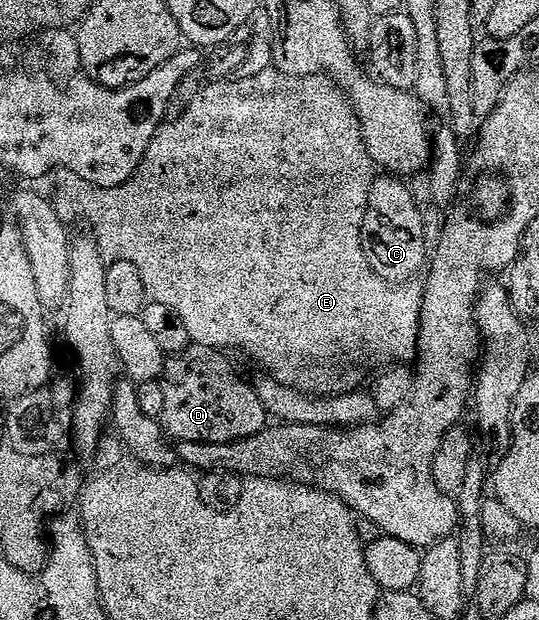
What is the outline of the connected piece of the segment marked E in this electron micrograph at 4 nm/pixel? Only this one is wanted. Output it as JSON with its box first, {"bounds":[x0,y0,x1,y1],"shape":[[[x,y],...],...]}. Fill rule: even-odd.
{"bounds":[52,67,424,396],"shape":[[[275,67],[264,70],[264,74],[260,74],[256,78],[248,78],[247,80],[235,80],[231,78],[210,82],[207,85],[207,88],[183,110],[182,117],[179,120],[172,121],[173,119],[171,119],[159,131],[158,135],[152,138],[152,142],[148,146],[148,150],[144,154],[144,158],[140,162],[136,174],[128,182],[124,182],[115,188],[97,188],[81,180],[80,174],[65,170],[59,171],[56,176],[58,181],[54,184],[54,192],[52,191],[56,214],[68,226],[74,226],[77,220],[83,220],[84,223],[90,224],[91,229],[89,228],[89,231],[94,239],[98,241],[98,248],[107,261],[132,262],[136,266],[136,270],[140,270],[140,278],[144,278],[144,290],[147,297],[153,302],[160,302],[164,306],[171,308],[171,310],[176,310],[176,314],[180,314],[180,319],[188,326],[188,334],[194,344],[203,344],[209,348],[217,348],[219,350],[231,350],[230,348],[235,348],[238,352],[247,352],[256,363],[263,364],[266,367],[263,369],[265,369],[268,375],[284,386],[292,386],[296,390],[307,392],[310,396],[343,396],[346,392],[359,391],[365,385],[362,383],[366,379],[369,381],[379,370],[385,370],[391,366],[413,365],[418,358],[418,339],[421,337],[422,330],[422,295],[424,288],[418,282],[407,282],[403,285],[389,284],[387,280],[380,278],[380,274],[376,274],[376,270],[372,270],[372,266],[368,262],[366,251],[362,245],[362,227],[364,226],[364,214],[368,210],[370,191],[376,179],[376,165],[368,154],[366,143],[364,142],[364,134],[360,130],[360,122],[356,118],[354,108],[350,105],[350,99],[347,98],[346,93],[329,78],[308,76],[301,80],[293,80],[291,76],[285,76],[283,72],[278,71]]]}

